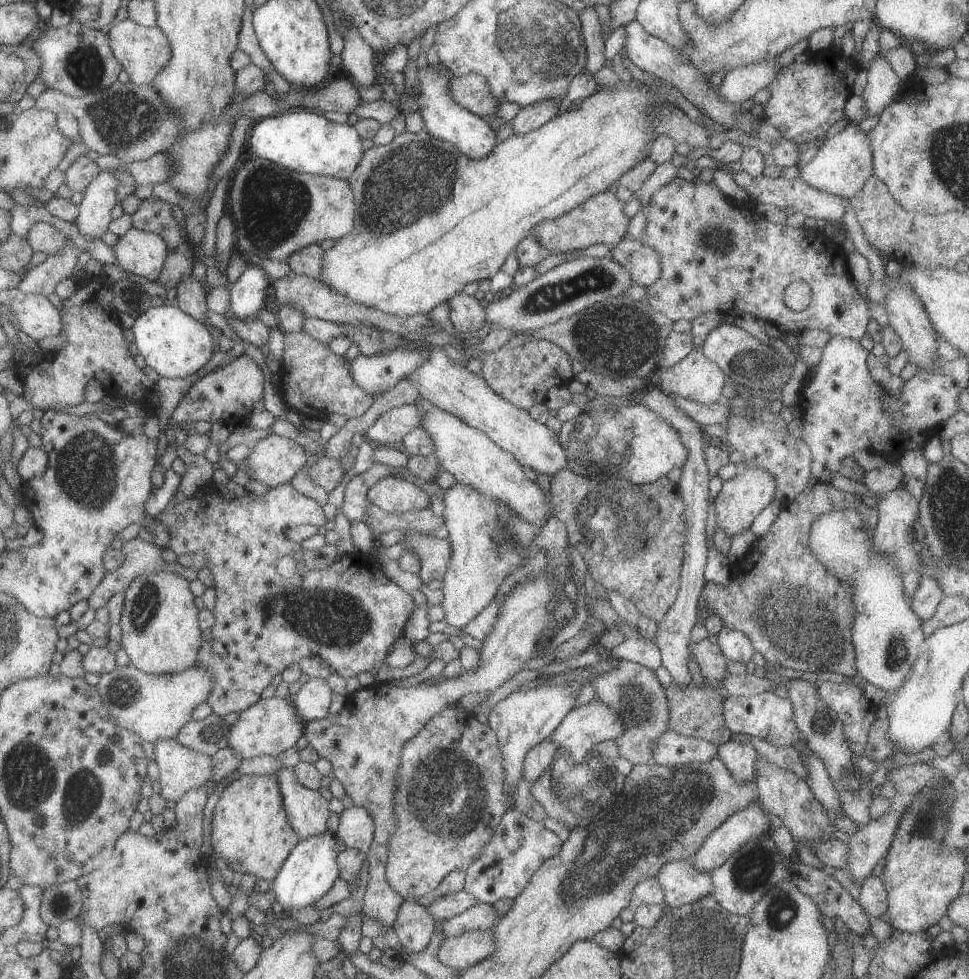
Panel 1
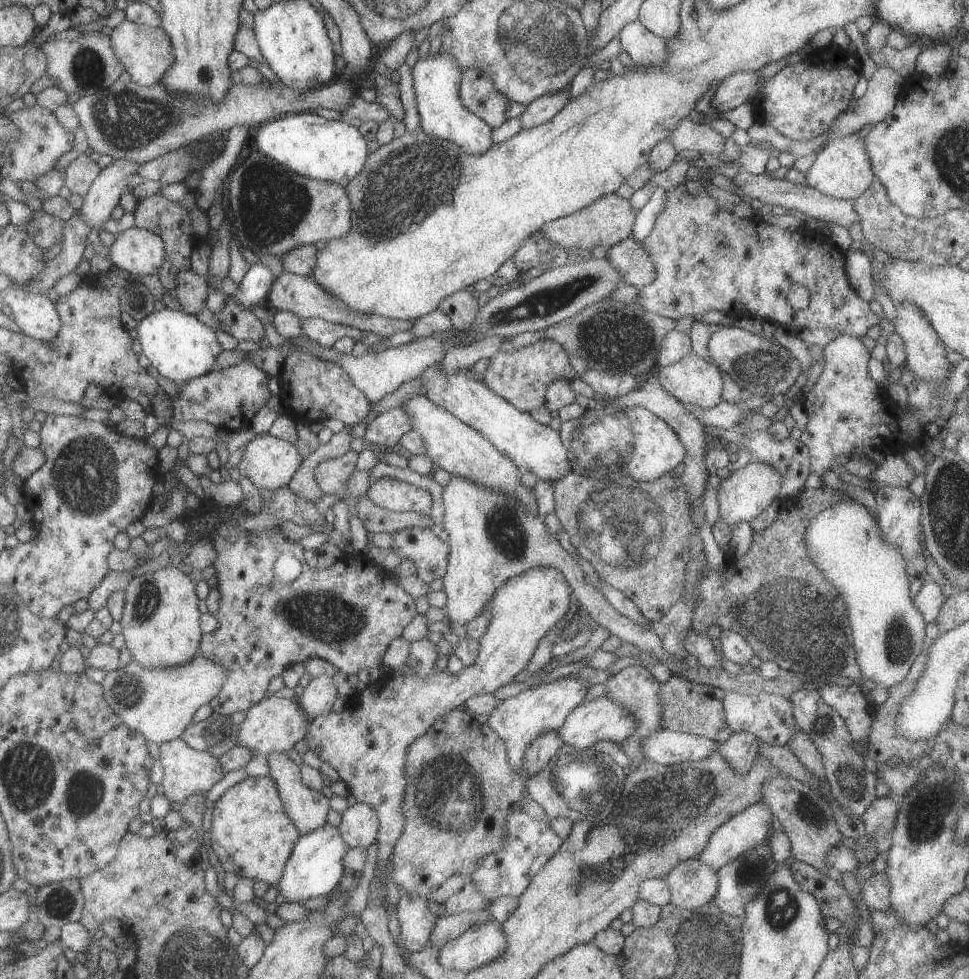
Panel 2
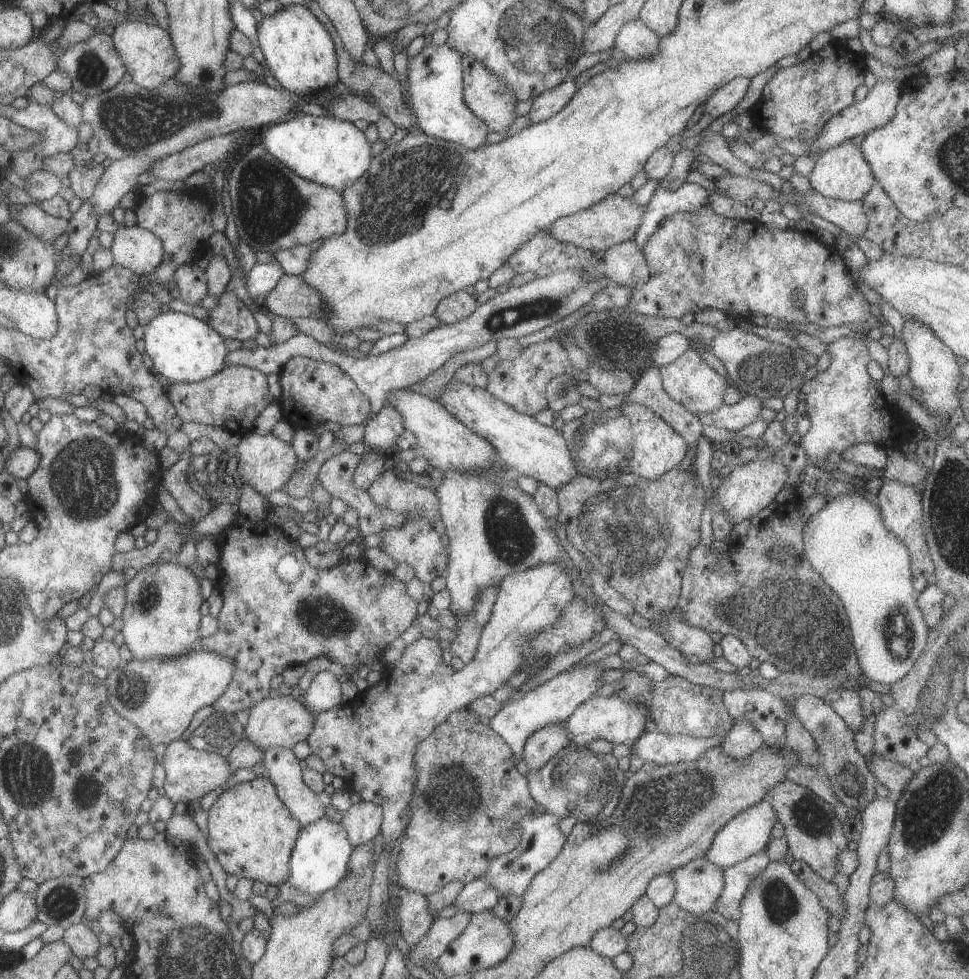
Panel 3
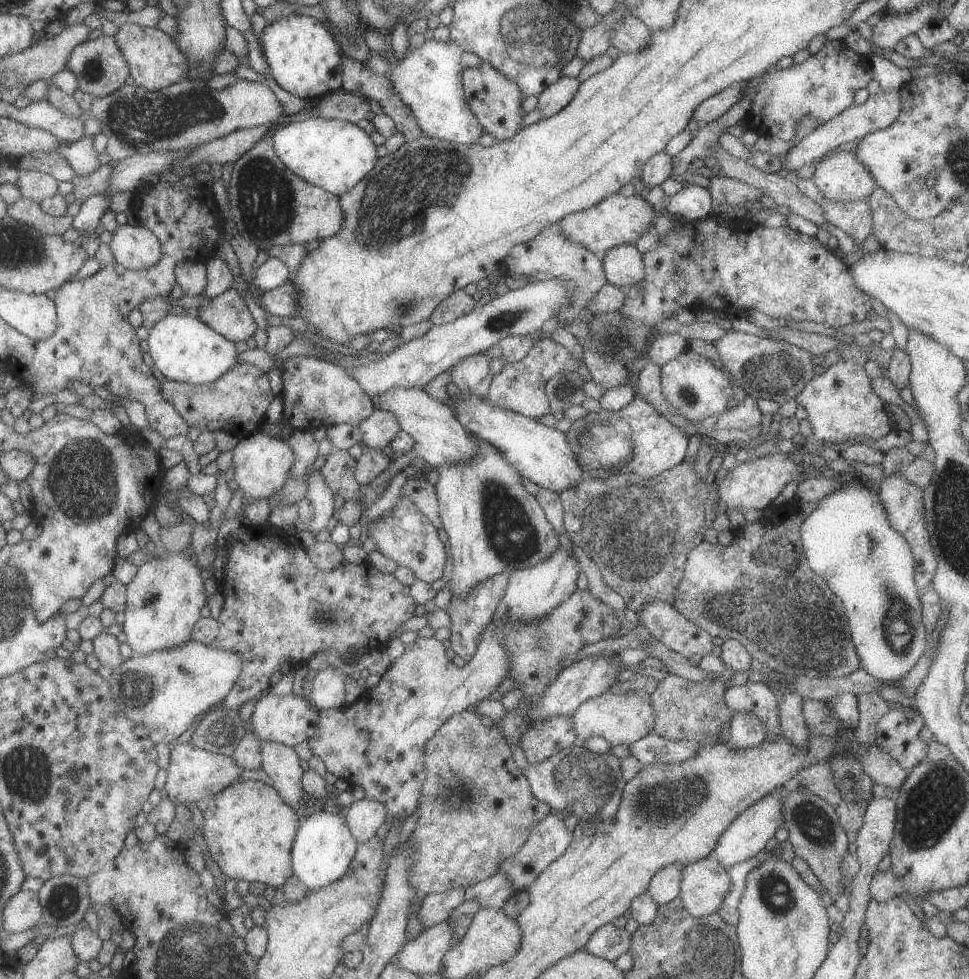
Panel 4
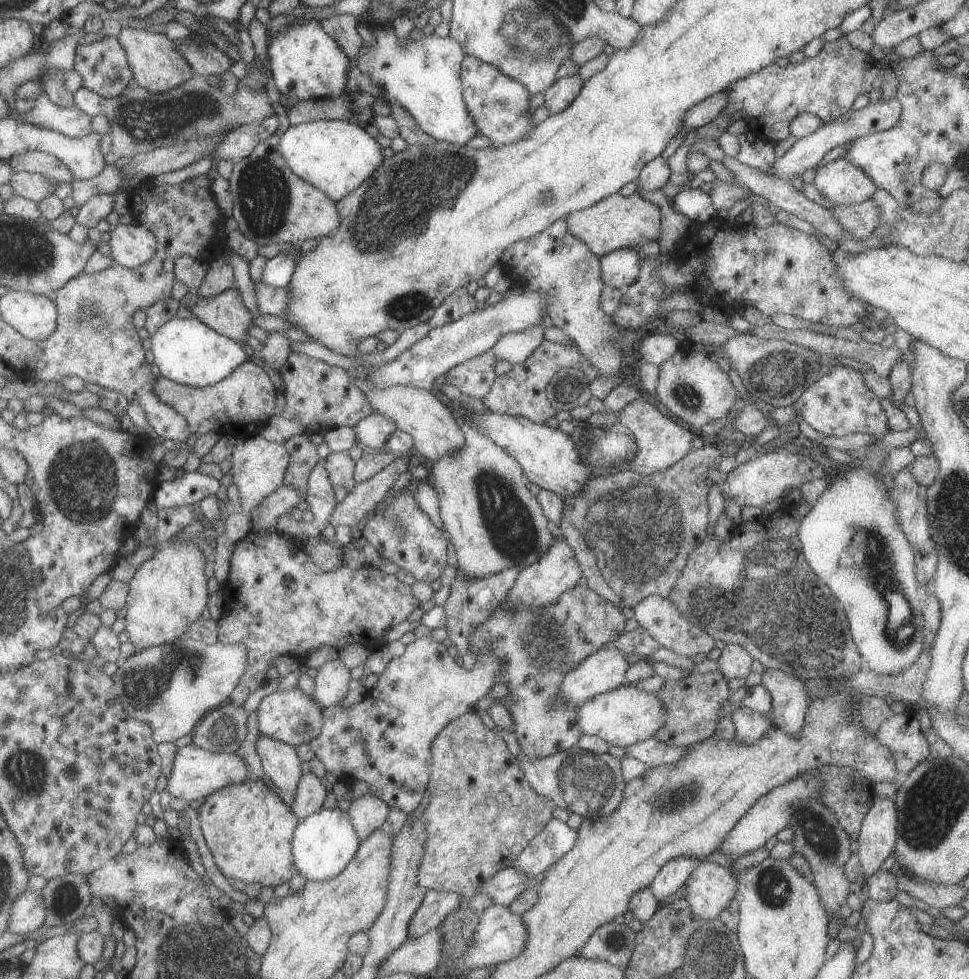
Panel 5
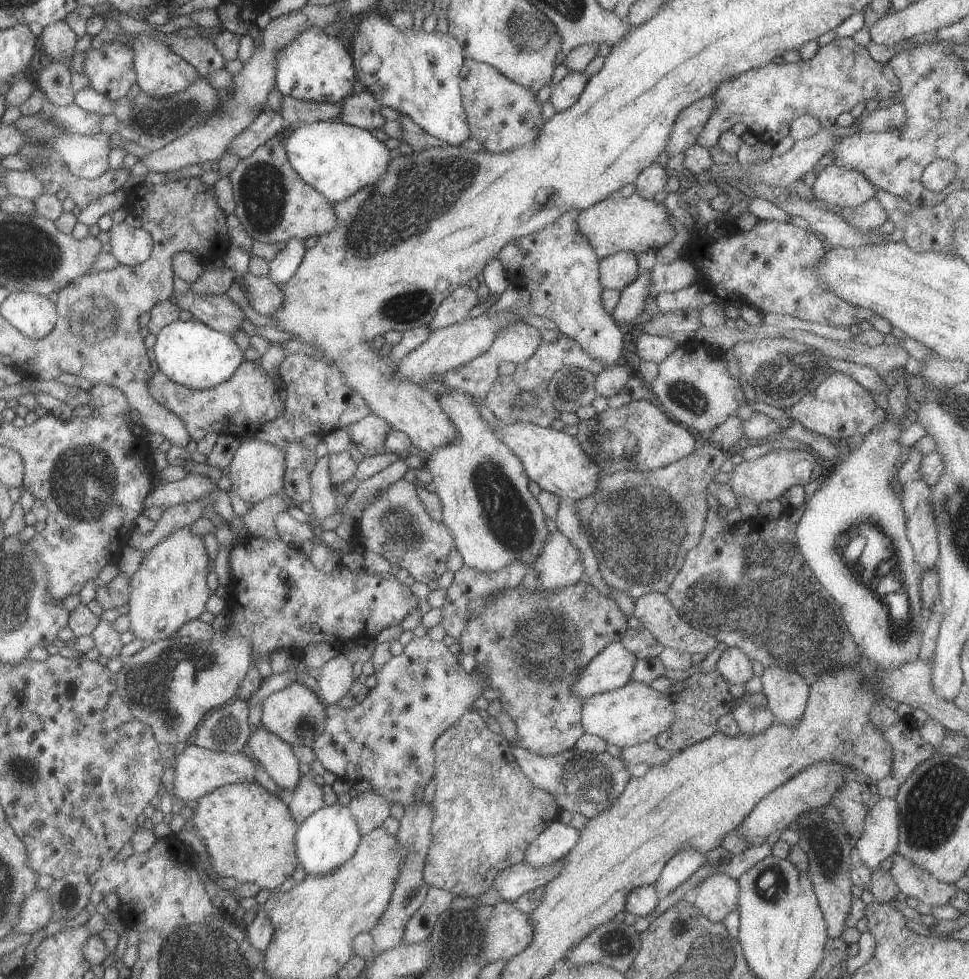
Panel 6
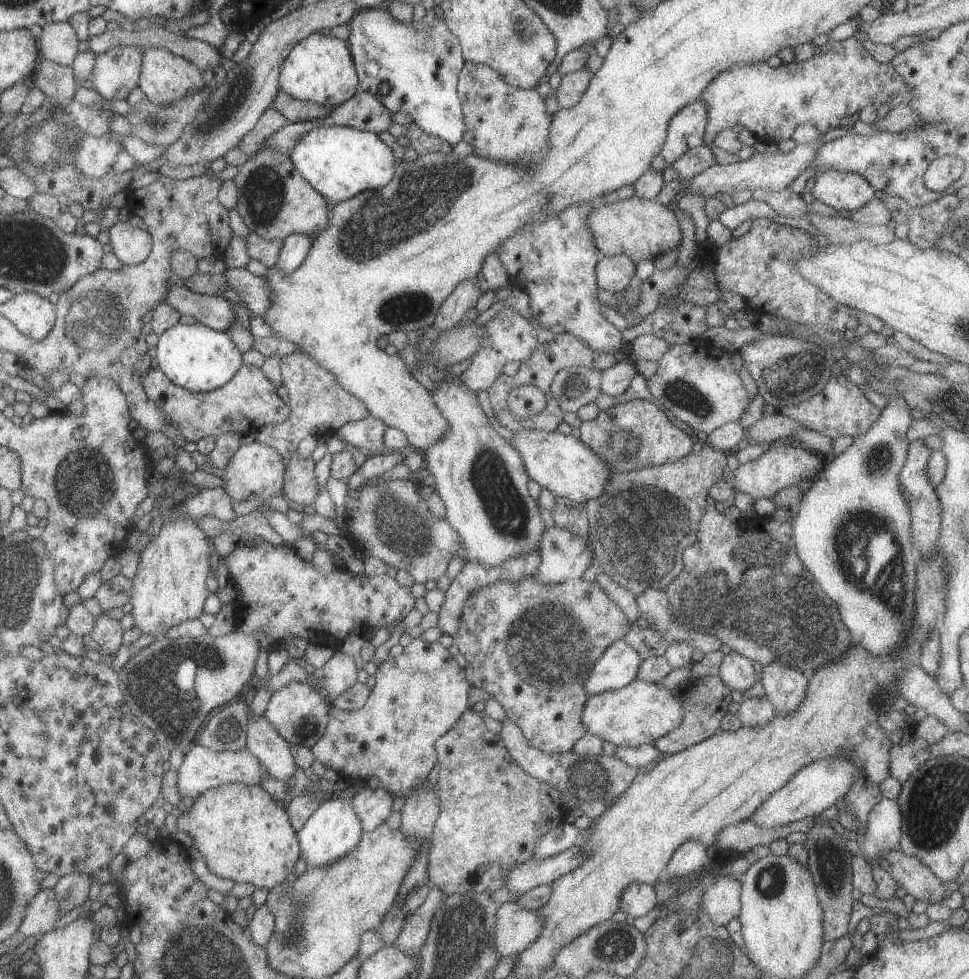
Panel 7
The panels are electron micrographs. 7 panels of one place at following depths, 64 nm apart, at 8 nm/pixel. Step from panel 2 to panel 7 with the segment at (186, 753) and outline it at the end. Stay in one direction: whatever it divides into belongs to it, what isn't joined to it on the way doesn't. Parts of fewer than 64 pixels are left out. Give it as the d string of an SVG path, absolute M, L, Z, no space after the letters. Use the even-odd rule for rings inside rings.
M194 744L190 752L183 756L183 762L177 770L177 785L181 797L198 798L206 790L218 788L228 783L240 783L243 785L259 785L262 776L268 773L264 764L248 750L247 747L236 752L216 751L206 746Z

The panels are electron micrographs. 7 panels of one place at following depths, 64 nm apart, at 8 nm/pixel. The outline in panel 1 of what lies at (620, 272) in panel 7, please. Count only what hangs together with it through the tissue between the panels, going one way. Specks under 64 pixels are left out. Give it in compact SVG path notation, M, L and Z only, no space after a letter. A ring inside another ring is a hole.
M624 237L616 246L610 248L609 255L624 266L634 285L649 287L660 278L660 256L650 246L642 244L639 240Z

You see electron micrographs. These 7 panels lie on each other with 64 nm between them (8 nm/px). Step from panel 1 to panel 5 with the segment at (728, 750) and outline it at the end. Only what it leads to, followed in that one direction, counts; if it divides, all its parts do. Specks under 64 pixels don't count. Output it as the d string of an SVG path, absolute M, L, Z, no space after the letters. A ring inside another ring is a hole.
M734 707L731 718L736 730L735 740L744 744L760 740L773 725L770 716L747 708Z

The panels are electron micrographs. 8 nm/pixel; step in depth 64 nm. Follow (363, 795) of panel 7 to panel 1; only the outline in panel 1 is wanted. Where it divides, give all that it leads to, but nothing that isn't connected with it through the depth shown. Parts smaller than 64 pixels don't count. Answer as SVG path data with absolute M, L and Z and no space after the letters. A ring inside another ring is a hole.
M354 805L341 813L336 834L347 848L360 850L366 856L374 840L374 825L368 810Z

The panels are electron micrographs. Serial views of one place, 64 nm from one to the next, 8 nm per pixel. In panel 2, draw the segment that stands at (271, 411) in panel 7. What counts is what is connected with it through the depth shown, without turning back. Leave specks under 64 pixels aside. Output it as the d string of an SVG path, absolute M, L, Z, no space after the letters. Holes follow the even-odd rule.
M240 362L204 376L180 383L180 394L172 398L176 421L204 420L219 429L235 430L249 428L252 417L267 406L272 394L268 389L269 374L258 370L250 362Z

